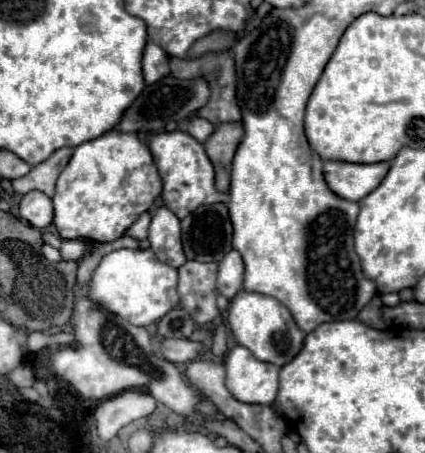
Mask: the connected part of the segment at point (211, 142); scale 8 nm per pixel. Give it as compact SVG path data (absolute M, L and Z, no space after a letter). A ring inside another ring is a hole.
M221 123L215 127L215 131L209 135L209 139L203 143L205 151L215 165L215 185L219 191L229 189L229 167L233 161L233 155L237 151L237 143L241 141L243 127L241 123Z

